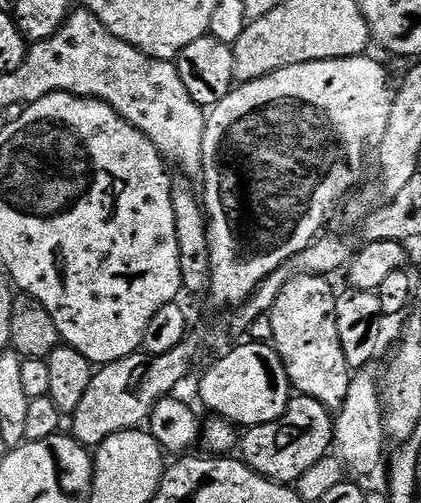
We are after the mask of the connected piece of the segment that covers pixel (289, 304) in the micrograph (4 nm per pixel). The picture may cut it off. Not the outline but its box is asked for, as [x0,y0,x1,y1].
[267,275,354,411]

